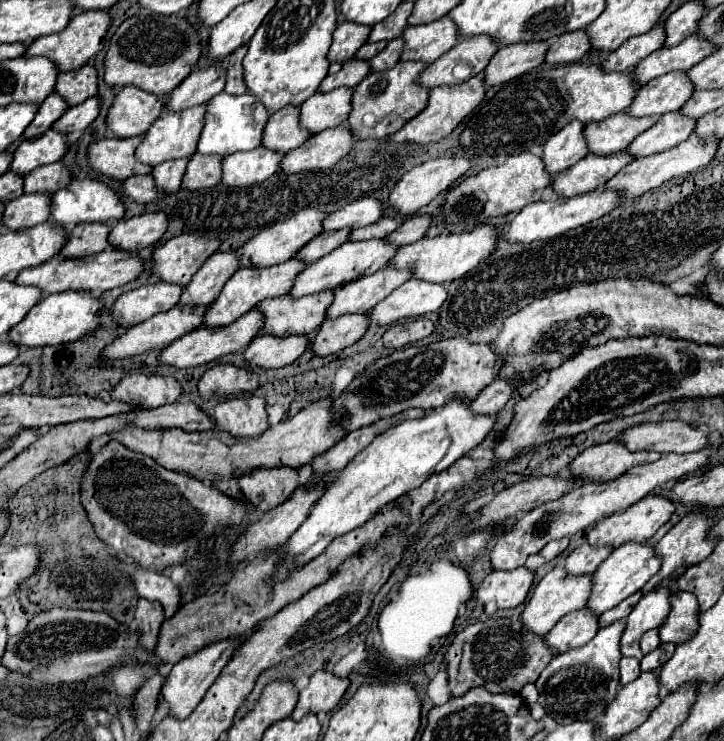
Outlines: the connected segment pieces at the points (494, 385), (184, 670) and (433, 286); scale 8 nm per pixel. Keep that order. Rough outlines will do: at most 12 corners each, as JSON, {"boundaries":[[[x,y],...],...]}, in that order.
{"boundaries":[[[496,379],[470,405],[498,413],[516,389],[514,379]],[[238,639],[180,659],[162,687],[170,715],[188,717]],[[410,279],[370,311],[392,325],[436,311],[446,285]]]}

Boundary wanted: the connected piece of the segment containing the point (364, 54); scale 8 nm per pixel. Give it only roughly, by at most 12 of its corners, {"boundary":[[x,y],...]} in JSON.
{"boundary":[[366,43],[356,59],[370,61],[386,43]]}

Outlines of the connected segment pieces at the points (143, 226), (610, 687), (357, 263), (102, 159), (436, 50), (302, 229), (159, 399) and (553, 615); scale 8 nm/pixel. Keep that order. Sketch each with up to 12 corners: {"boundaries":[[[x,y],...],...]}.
{"boundaries":[[[162,211],[120,219],[110,241],[116,249],[140,251],[162,239]],[[616,621],[540,673],[558,725],[596,721],[616,695]],[[348,241],[310,263],[292,297],[342,287],[386,267],[396,245]],[[106,137],[88,149],[102,175],[128,179],[150,175],[136,161],[140,137]],[[450,17],[408,27],[402,59],[436,61],[460,41]],[[304,209],[242,247],[244,267],[292,259],[328,213]],[[132,372],[116,385],[112,399],[138,407],[176,403],[180,383]],[[556,565],[534,589],[522,621],[546,635],[582,609],[592,575]]]}

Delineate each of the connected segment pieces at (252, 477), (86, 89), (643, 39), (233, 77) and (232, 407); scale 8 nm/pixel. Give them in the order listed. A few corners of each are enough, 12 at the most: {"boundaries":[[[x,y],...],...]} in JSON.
{"boundaries":[[[258,467],[238,481],[266,513],[298,485],[292,467]],[[94,65],[60,73],[56,93],[80,105],[98,93]],[[664,27],[628,39],[606,59],[608,71],[634,69],[664,45]],[[242,45],[228,57],[226,89],[230,95],[248,93],[244,85]],[[252,395],[214,407],[218,429],[238,439],[268,429],[264,399]]]}

